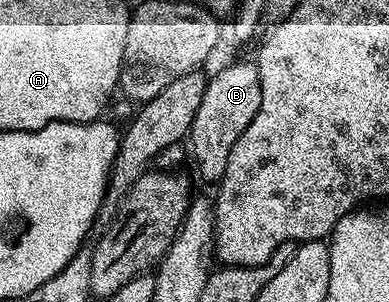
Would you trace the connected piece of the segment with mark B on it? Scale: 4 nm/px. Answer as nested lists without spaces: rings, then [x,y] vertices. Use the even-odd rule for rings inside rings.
[[[252,60],[225,65],[214,77],[208,78],[207,91],[203,91],[203,103],[199,103],[199,111],[195,111],[195,123],[187,138],[192,160],[193,157],[197,160],[197,169],[203,180],[220,182],[227,171],[231,147],[235,147],[235,139],[247,131],[247,123],[255,119],[255,111],[259,111],[260,102],[259,71]]]

